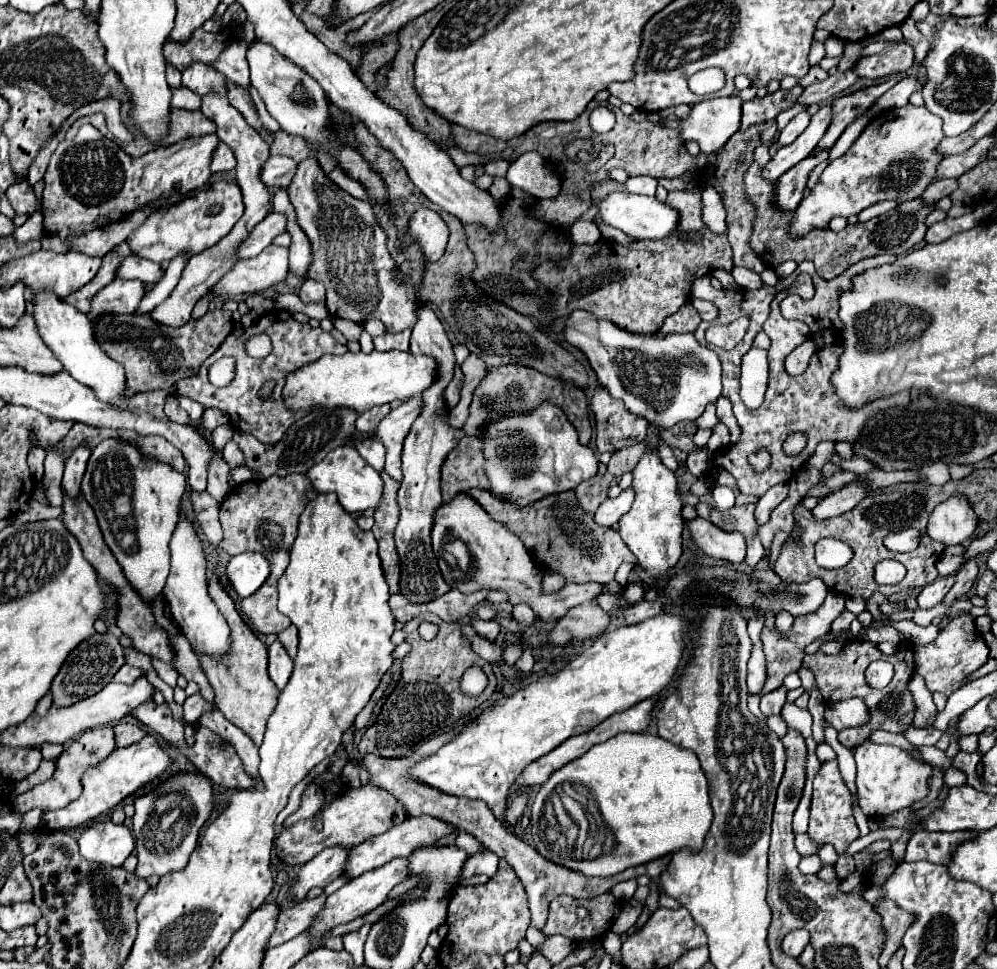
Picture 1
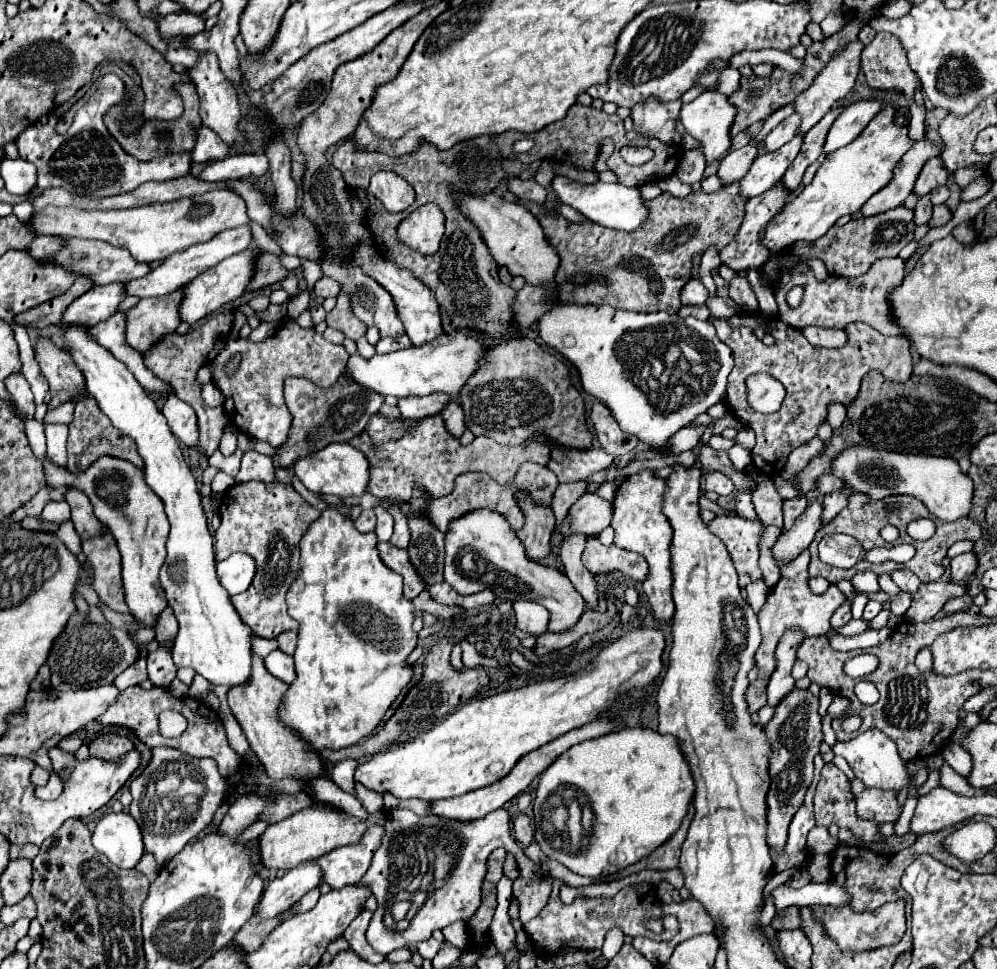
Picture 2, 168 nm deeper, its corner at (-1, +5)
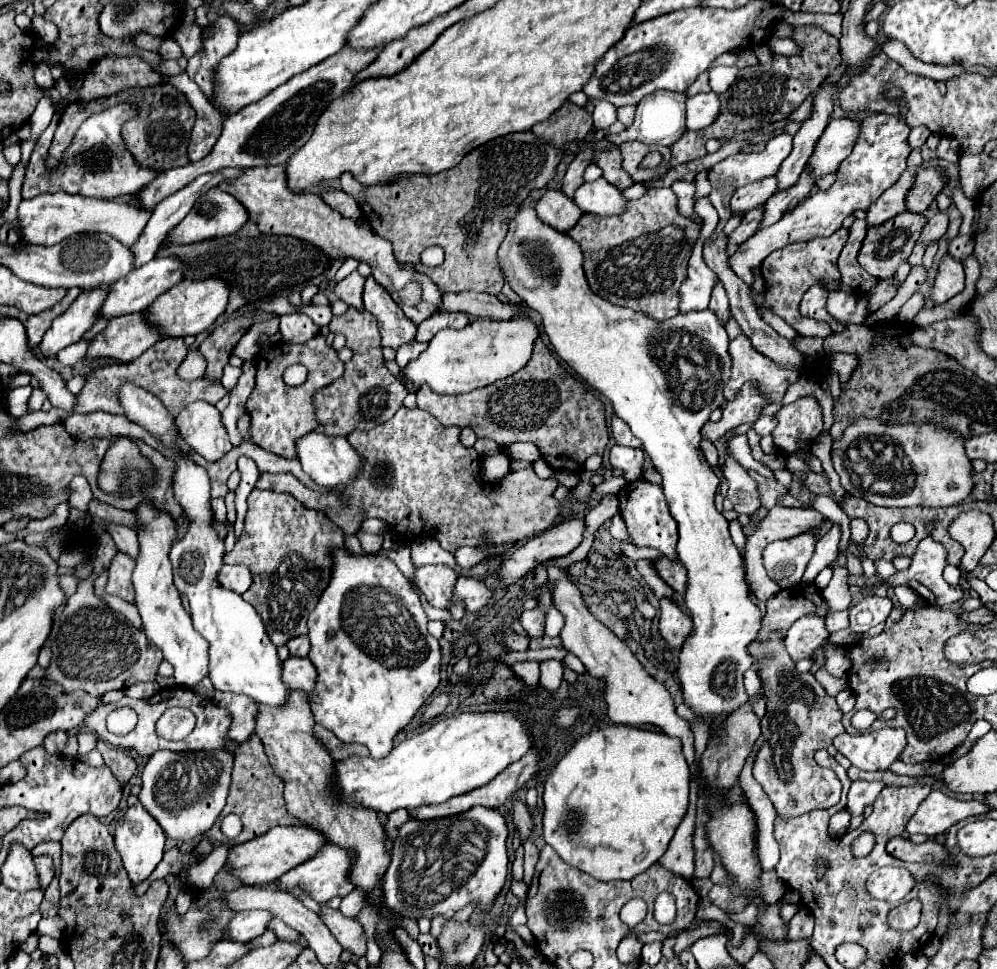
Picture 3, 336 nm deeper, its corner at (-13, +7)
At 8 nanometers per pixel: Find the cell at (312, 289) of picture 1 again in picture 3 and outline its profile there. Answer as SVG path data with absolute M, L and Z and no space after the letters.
M354 271L350 273L346 279L342 279L336 287L334 287L334 293L344 301L348 303L350 307L358 309L358 311L364 311L364 303L362 303L362 291L364 291L364 277Z

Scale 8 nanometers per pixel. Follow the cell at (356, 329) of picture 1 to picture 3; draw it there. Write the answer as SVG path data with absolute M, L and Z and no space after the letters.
M350 307L342 317L334 317L328 327L332 333L342 333L346 337L346 347L352 349L354 355L346 361L344 375L314 395L318 405L316 419L324 427L324 433L346 437L356 429L372 429L386 423L402 407L408 391L384 365L376 319L372 319L368 311L356 311Z

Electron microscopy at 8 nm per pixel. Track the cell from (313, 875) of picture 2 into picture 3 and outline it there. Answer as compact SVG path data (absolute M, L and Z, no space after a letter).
M268 911L236 913L236 917L226 925L224 937L228 941L240 941L240 943L252 941L254 937L258 937L266 931L266 925L270 919L272 919L272 915L268 915Z

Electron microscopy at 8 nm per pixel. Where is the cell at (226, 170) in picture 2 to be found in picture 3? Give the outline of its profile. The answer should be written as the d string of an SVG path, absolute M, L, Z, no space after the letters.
M228 169L228 171L218 171L218 173L212 173L212 175L200 175L200 179L194 179L188 187L184 187L184 189L180 189L178 193L170 195L168 199L164 199L164 203L160 203L160 205L152 211L152 217L150 217L148 225L144 227L142 235L138 237L138 241L130 247L130 251L134 253L134 267L138 269L138 267L142 267L144 263L152 261L152 259L156 257L156 251L160 249L162 241L168 237L168 233L188 215L188 211L192 209L192 203L194 203L200 195L204 195L204 191L208 191L210 187L216 187L216 185L220 183L220 179L232 179L232 175L242 175L242 171L232 171L232 169Z

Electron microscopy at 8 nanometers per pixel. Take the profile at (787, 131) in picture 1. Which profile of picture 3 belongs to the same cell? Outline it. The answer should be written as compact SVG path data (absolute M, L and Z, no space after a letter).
M782 133L766 143L766 147L758 153L736 153L726 157L724 161L716 163L708 169L708 179L712 185L728 185L734 191L762 181L770 175L774 175L780 167L780 163L790 155L792 151L792 135Z

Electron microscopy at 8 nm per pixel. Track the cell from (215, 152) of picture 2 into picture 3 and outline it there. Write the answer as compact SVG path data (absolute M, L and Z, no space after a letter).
M186 73L168 77L168 83L174 89L178 89L180 93L184 93L188 97L190 105L196 109L198 119L196 119L192 135L190 135L188 157L190 157L190 161L200 161L204 155L208 155L208 151L218 141L218 137L222 133L222 117L212 107L212 103L206 99L202 89Z

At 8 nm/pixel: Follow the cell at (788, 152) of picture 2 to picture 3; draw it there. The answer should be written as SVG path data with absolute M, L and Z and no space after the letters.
M776 177L772 179L762 179L760 183L752 183L748 187L742 187L740 191L736 191L730 199L730 209L736 215L744 215L750 209L762 205L772 191L776 191Z

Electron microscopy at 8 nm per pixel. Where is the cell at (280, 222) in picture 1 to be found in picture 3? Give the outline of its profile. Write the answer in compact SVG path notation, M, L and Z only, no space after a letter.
M154 257L150 263L146 263L140 269L132 269L130 275L120 277L118 281L114 281L108 287L108 297L104 299L102 307L100 307L100 317L104 319L114 319L120 315L130 315L130 313L140 313L144 311L160 293L168 291L168 287L174 287L176 283L180 283L180 263L176 263L174 259L160 259Z

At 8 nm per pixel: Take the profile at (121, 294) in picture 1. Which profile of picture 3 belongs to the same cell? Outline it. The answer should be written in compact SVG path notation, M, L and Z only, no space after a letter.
M106 289L82 291L80 297L70 305L70 309L62 313L44 333L44 339L38 345L42 357L52 357L60 349L80 341L80 337L96 323L100 303L104 301L106 295L108 295Z

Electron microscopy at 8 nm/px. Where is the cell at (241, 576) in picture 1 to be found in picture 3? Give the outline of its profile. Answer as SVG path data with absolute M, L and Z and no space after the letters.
M224 565L218 573L218 583L238 595L242 595L244 591L248 591L250 583L252 583L252 575L246 567L240 565Z

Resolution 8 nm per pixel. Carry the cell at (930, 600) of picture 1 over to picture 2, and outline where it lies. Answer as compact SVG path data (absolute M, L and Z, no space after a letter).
M974 551L954 557L950 563L950 581L970 579L970 575L976 571L976 567L978 567L978 559L976 559Z

